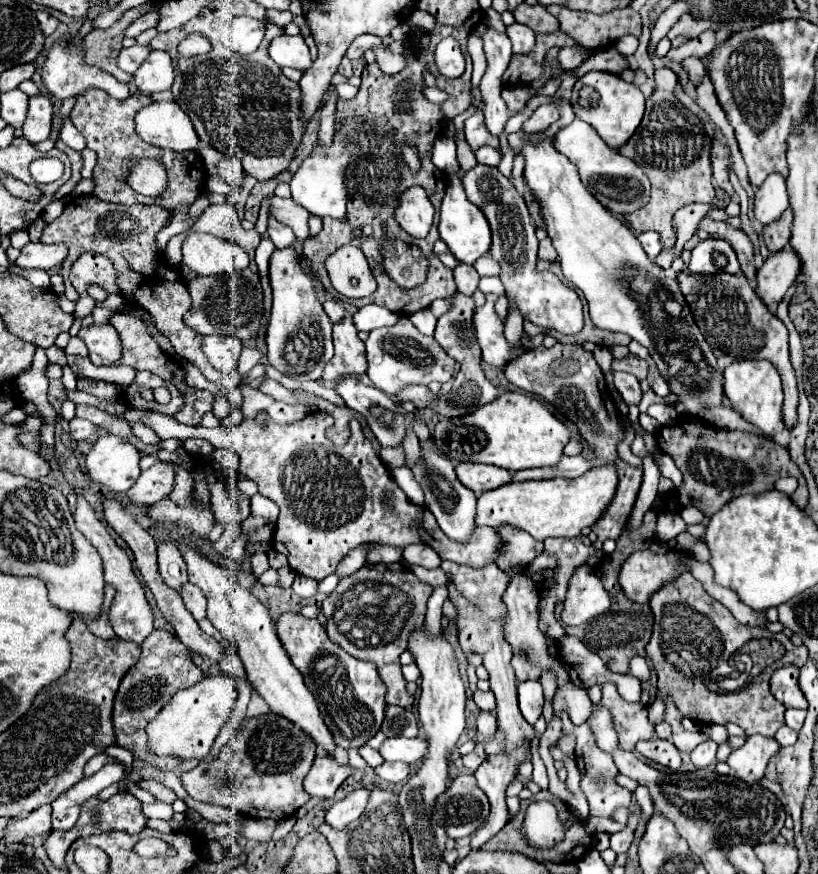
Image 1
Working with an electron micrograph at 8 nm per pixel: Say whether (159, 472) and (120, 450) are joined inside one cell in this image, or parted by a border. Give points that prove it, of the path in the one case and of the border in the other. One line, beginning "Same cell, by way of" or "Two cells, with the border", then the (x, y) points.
Two cells, with the border (127, 492), (128, 489), (131, 489), (134, 486), (134, 483), (136, 483), (141, 471)

